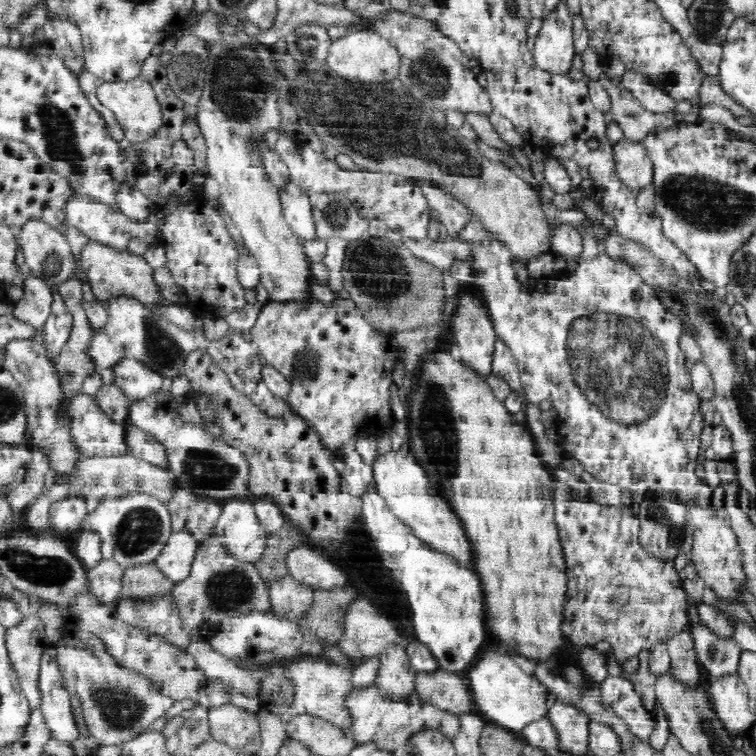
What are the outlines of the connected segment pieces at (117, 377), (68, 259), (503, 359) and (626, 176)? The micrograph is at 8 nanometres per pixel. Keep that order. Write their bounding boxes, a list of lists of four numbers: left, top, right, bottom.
[[111,358,165,402],[14,219,77,287],[492,340,532,411],[615,139,653,190]]

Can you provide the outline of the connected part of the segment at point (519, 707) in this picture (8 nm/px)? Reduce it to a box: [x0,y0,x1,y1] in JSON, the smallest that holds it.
[463,652,547,733]

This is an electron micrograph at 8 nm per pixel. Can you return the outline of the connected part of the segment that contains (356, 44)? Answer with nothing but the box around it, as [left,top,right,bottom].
[326,30,401,83]

